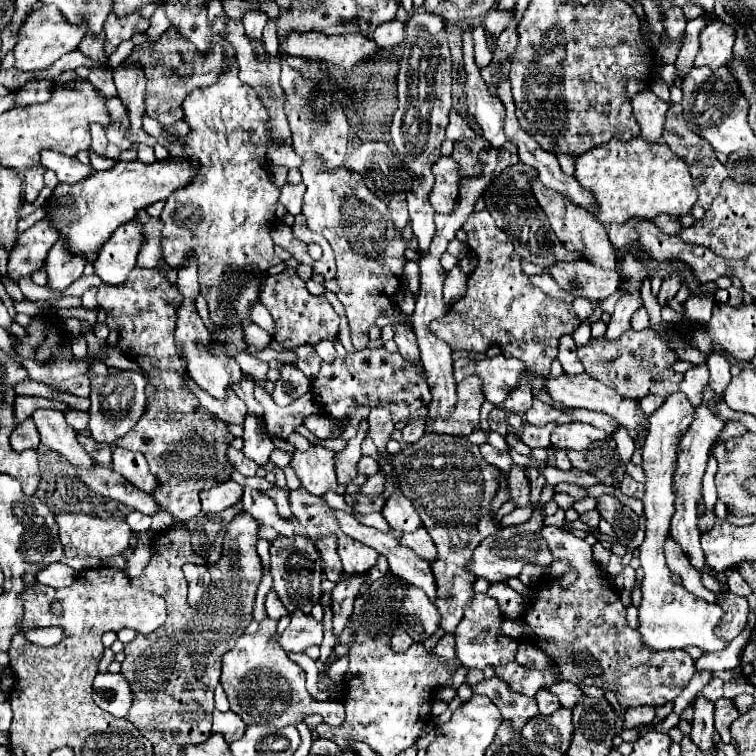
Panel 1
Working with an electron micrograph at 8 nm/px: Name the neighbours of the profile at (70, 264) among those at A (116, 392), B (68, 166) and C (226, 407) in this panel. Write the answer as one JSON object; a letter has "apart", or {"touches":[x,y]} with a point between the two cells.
{"A":"apart","B":"apart","C":"apart"}

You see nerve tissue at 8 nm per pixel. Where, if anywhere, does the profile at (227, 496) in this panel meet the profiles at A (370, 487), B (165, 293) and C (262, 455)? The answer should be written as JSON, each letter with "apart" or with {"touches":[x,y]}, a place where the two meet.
{"A":"apart","B":{"touches":[208,490]},"C":"apart"}

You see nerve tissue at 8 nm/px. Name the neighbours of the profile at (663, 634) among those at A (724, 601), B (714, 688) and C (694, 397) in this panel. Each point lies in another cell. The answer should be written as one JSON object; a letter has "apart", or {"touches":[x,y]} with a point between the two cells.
{"A":{"touches":[717,624]},"B":"apart","C":{"touches":[687,399]}}

